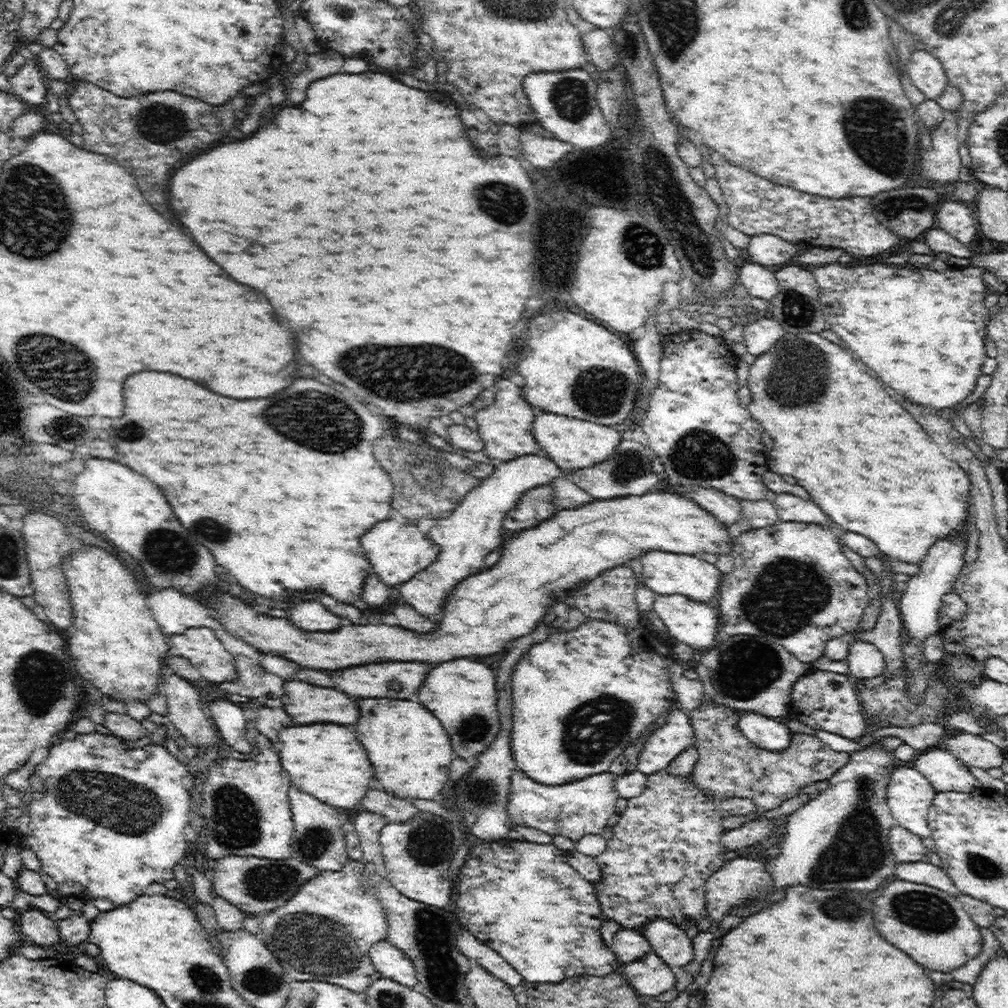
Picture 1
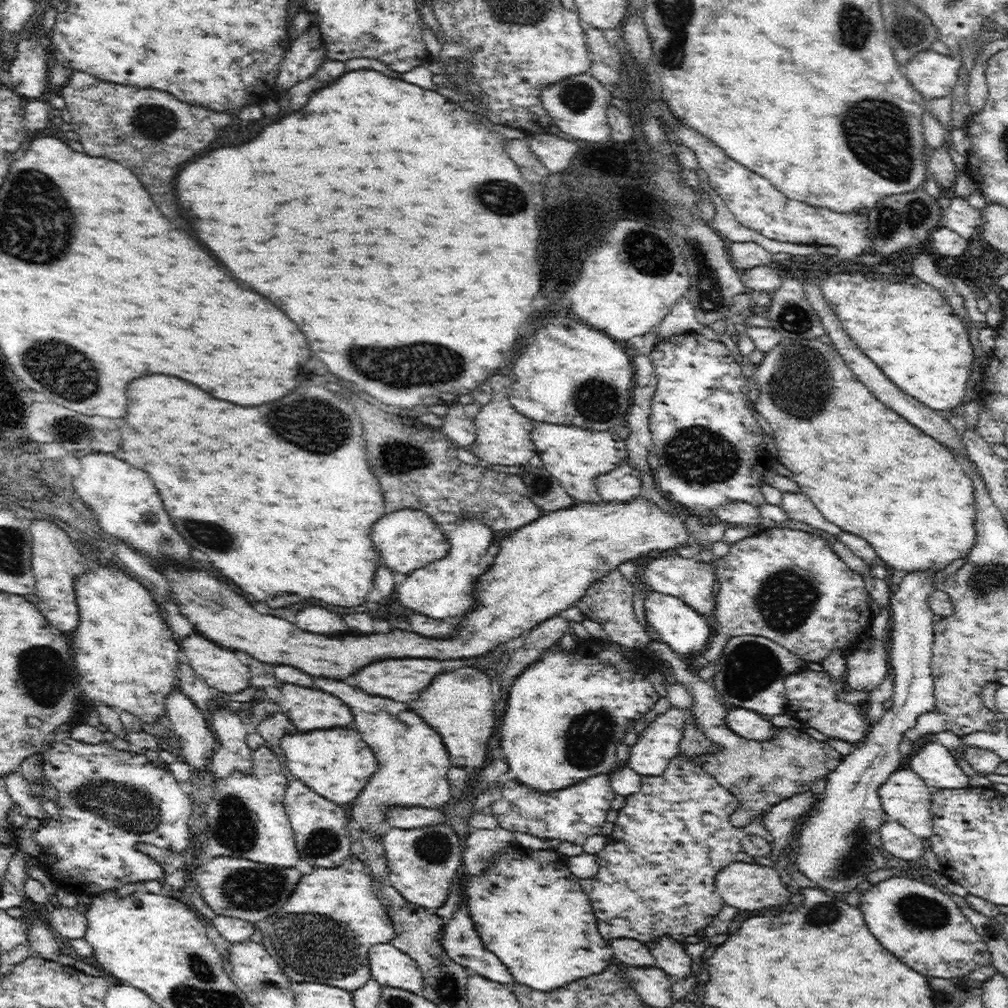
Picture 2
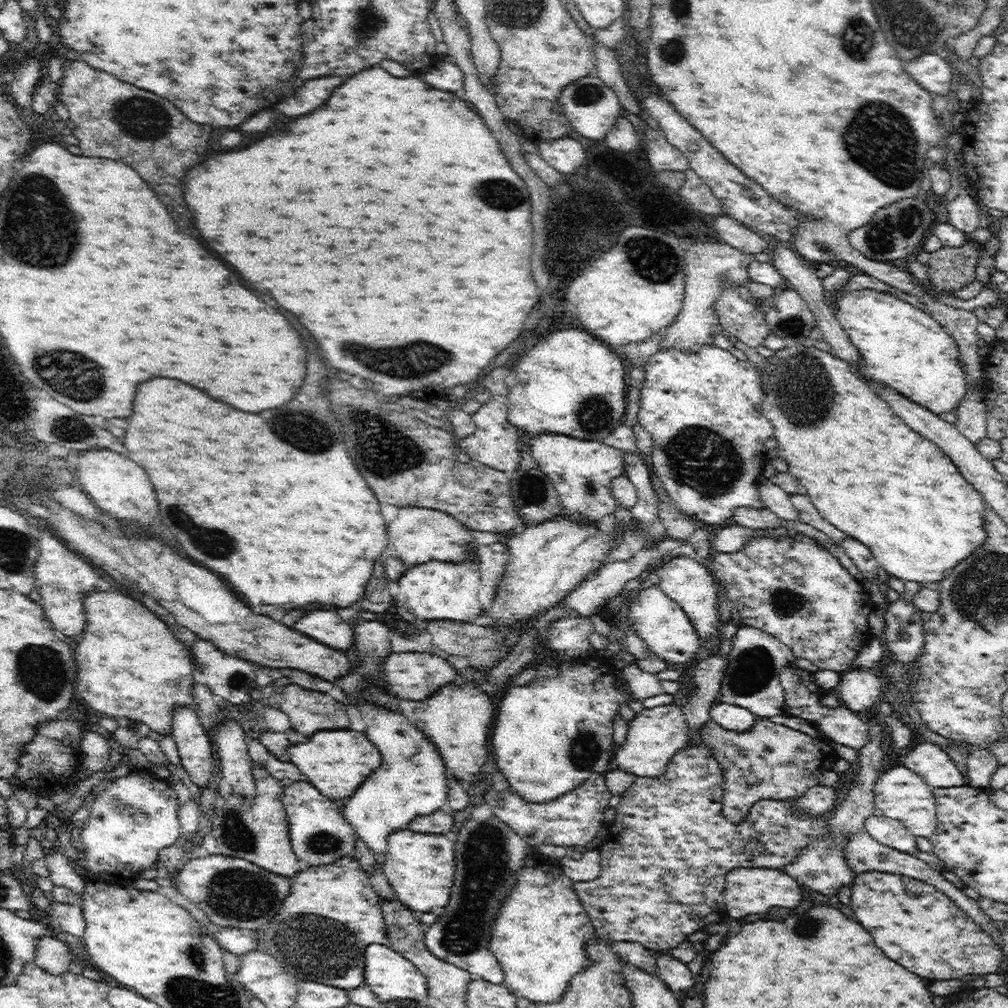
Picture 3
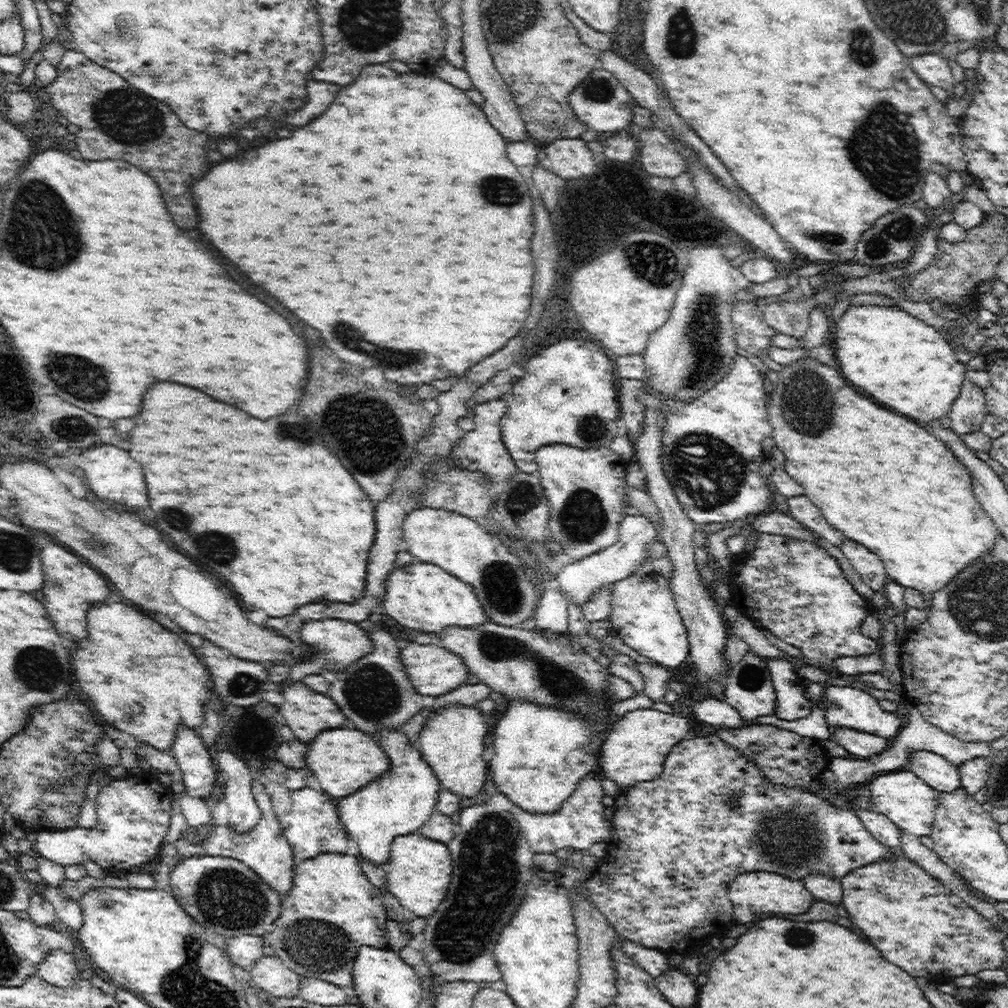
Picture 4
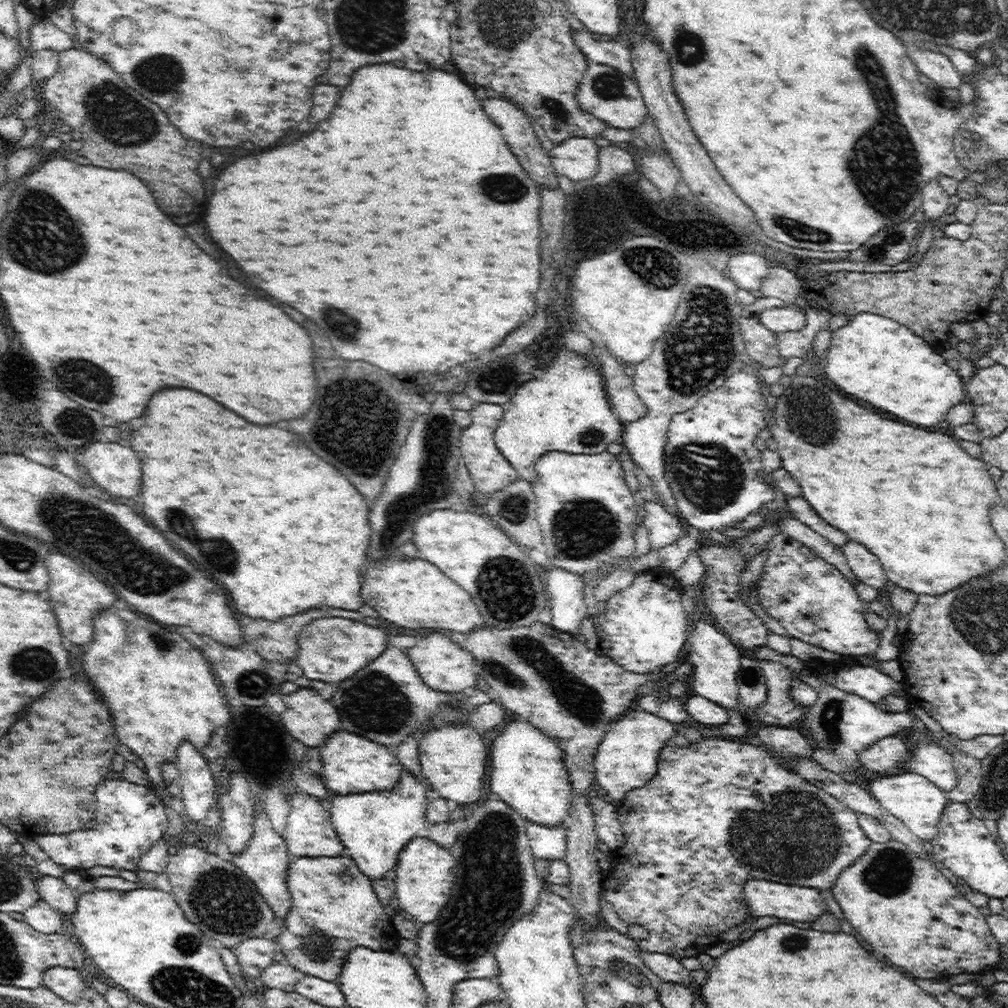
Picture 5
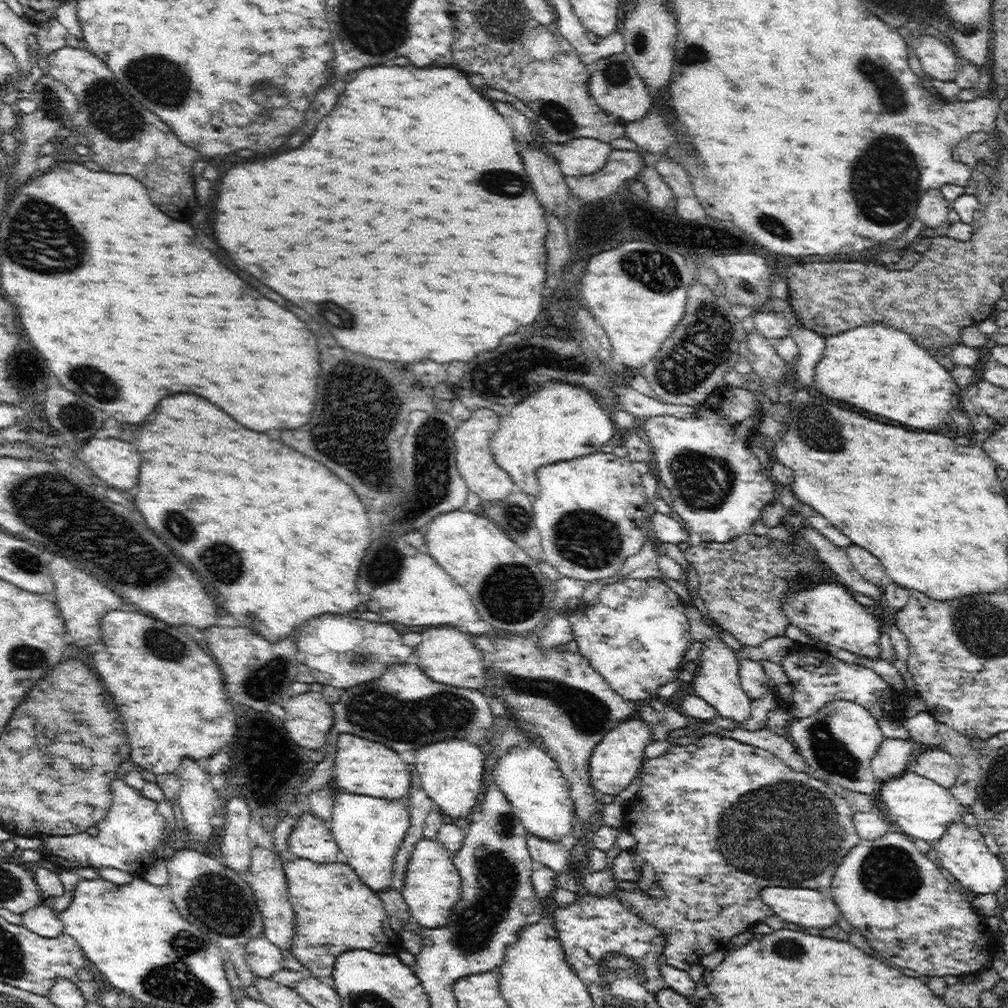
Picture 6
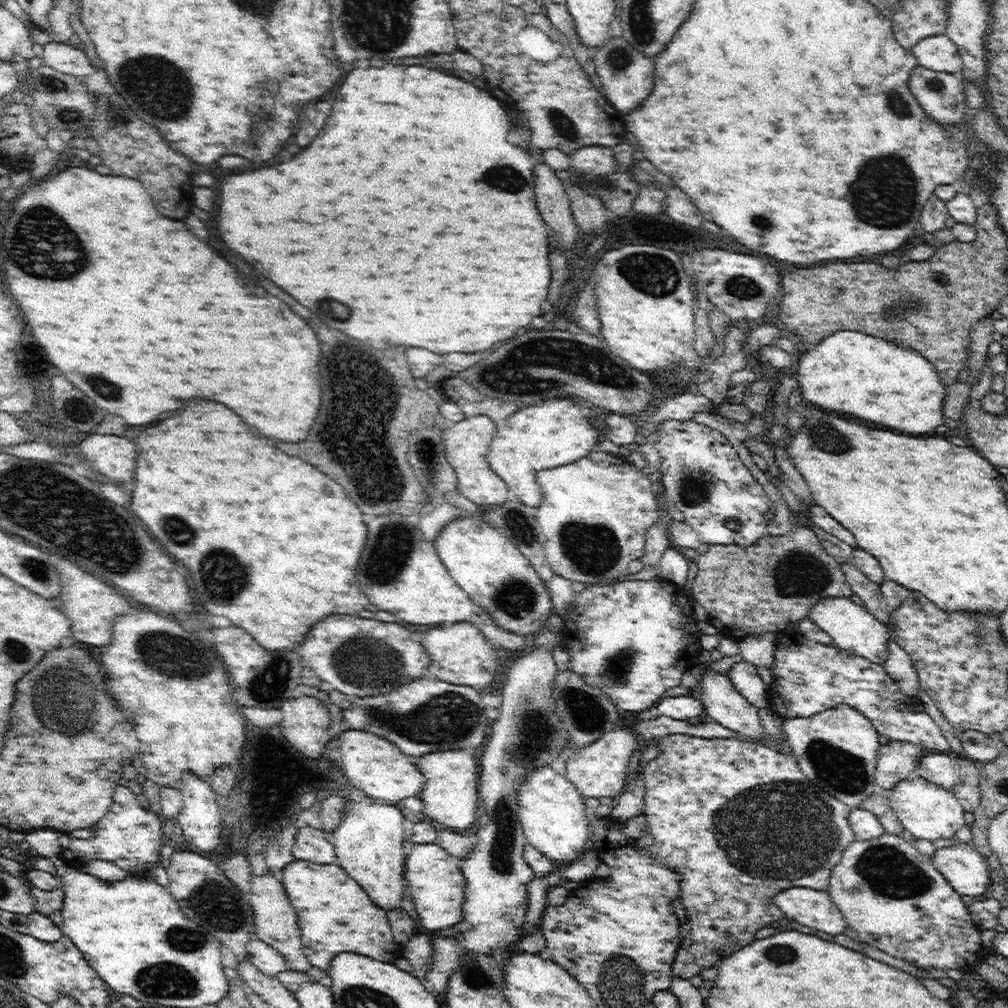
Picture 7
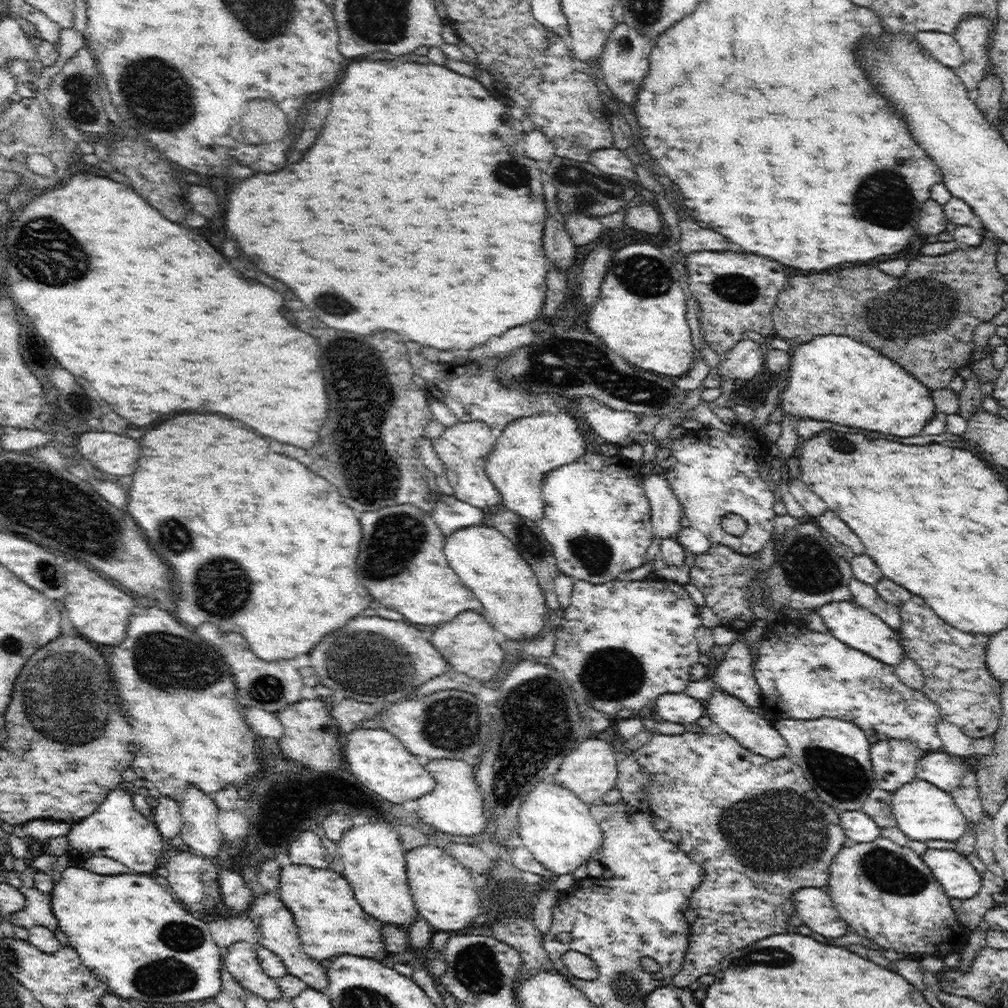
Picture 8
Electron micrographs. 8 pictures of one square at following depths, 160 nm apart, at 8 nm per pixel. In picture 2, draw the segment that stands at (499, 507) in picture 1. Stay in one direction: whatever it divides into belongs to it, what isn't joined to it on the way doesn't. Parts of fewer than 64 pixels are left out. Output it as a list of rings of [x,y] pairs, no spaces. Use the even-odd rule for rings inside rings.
[[[464,519],[455,524],[455,528],[450,532],[444,532],[450,552],[444,559],[436,560],[422,570],[412,572],[400,586],[398,586],[398,600],[430,618],[442,620],[446,616],[462,616],[466,614],[464,610],[474,608],[474,596],[472,592],[474,582],[484,575],[490,568],[490,559],[487,556],[488,548],[493,544],[494,534],[482,519]]]

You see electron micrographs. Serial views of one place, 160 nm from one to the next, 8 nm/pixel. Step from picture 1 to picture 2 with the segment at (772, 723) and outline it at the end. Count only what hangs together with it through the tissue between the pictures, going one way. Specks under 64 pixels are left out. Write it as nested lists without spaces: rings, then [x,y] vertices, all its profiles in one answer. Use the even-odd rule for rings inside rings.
[[[729,708],[726,724],[744,740],[768,740],[776,734],[768,717],[746,708]]]

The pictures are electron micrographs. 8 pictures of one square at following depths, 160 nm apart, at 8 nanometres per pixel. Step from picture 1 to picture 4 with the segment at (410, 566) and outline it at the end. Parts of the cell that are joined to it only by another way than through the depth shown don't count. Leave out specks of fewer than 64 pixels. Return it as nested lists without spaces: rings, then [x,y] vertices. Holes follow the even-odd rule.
[[[424,506],[409,512],[403,524],[404,536],[402,536],[402,540],[408,544],[408,550],[416,561],[438,564],[446,572],[458,576],[462,582],[474,584],[474,592],[476,592],[478,600],[482,602],[482,606],[488,606],[488,608],[484,608],[488,620],[504,626],[516,627],[520,626],[526,619],[534,617],[540,602],[540,595],[534,591],[534,584],[526,576],[528,567],[526,558],[523,554],[514,554],[509,544],[501,542],[503,533],[496,527],[488,533],[488,531],[484,531],[483,523],[478,520],[446,509]]]

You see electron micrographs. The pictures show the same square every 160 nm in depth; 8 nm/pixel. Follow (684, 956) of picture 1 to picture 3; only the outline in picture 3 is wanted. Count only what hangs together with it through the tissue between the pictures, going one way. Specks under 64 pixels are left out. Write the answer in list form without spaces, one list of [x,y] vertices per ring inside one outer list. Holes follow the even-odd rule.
[[[661,953],[657,957],[656,974],[664,980],[672,992],[682,992],[689,990],[695,984],[694,975],[688,969],[687,963],[677,960],[672,955]]]

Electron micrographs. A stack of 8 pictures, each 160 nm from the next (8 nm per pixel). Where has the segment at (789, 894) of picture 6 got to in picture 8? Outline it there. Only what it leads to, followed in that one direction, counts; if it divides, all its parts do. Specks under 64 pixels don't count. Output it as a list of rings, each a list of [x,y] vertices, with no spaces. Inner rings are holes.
[[[816,887],[801,888],[791,899],[803,924],[810,926],[814,932],[826,938],[838,938],[848,934],[848,926],[834,908],[828,890]]]

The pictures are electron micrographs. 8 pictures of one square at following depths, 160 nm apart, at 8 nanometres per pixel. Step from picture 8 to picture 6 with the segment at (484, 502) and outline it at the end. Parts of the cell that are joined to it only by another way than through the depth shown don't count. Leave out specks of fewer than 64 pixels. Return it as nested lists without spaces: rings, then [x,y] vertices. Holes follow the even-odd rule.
[[[487,406],[478,407],[471,411],[467,421],[459,423],[454,432],[458,472],[469,490],[477,493],[482,501],[502,500],[514,489],[512,477],[498,467],[491,451],[491,438],[498,430],[499,417]]]

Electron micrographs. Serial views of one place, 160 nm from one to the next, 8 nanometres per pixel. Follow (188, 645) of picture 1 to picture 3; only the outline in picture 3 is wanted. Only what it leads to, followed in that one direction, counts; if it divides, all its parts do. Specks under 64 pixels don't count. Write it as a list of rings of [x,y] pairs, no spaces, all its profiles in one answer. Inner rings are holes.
[[[197,637],[195,640],[194,660],[198,662],[204,682],[213,694],[222,696],[226,702],[243,705],[250,702],[250,692],[256,685],[257,665],[246,660],[230,656],[216,648],[210,641]]]

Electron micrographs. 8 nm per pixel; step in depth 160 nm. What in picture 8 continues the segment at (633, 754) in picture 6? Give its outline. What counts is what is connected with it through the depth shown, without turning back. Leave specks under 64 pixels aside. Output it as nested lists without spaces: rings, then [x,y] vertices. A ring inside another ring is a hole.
[[[592,738],[583,740],[570,754],[567,754],[559,764],[556,774],[551,777],[554,783],[570,789],[581,801],[590,805],[601,801],[608,790],[616,787],[618,778],[616,742],[606,742],[603,739]]]

